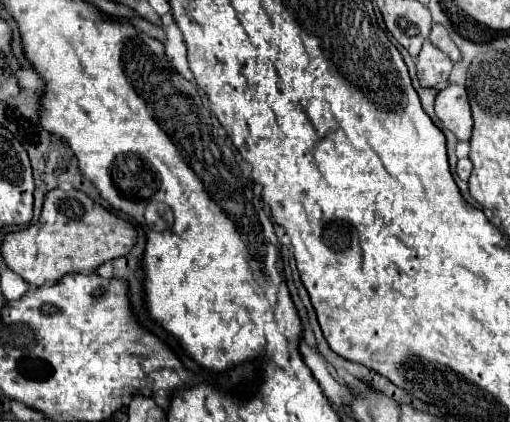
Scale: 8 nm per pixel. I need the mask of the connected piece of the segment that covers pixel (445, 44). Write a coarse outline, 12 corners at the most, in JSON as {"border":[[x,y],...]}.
{"border":[[441,24],[433,26],[429,40],[445,50],[453,62],[461,58],[457,46]]}

